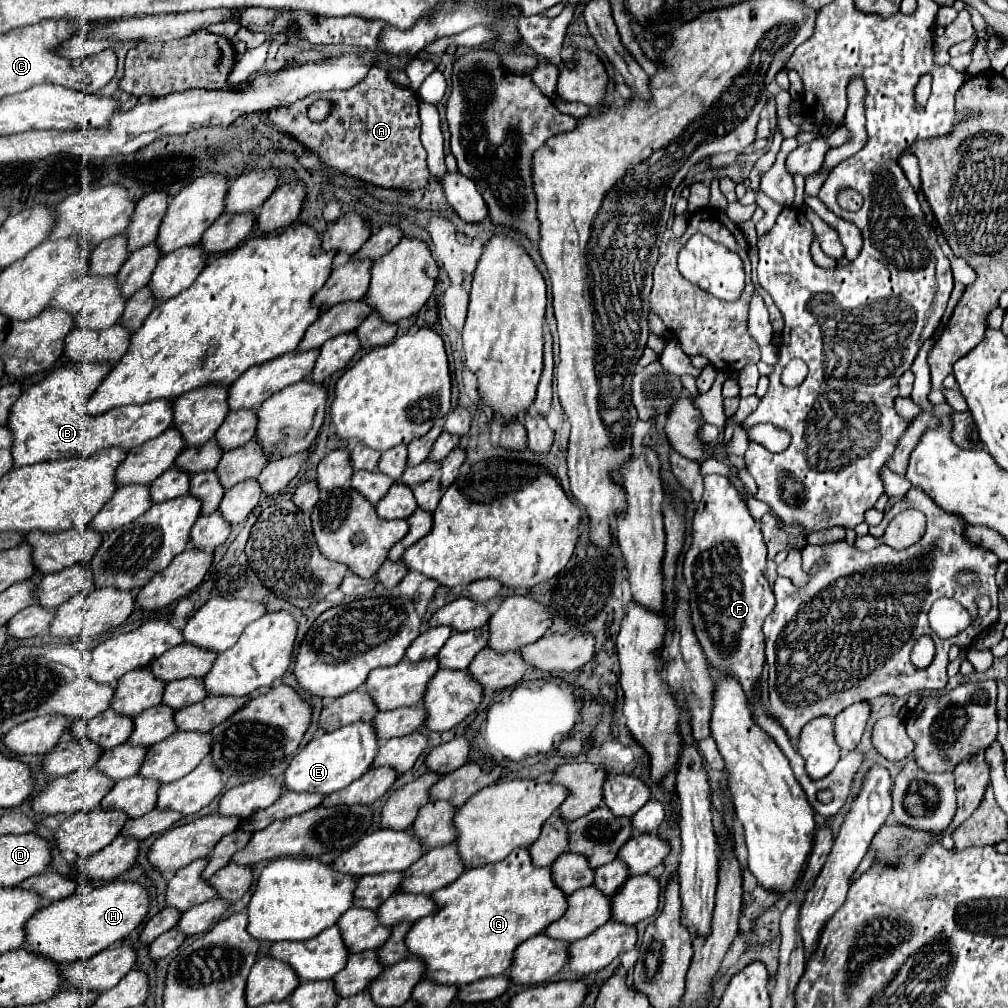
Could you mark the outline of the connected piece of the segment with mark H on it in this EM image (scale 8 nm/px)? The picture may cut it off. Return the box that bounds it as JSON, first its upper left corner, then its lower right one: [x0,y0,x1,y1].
[25,883,149,965]

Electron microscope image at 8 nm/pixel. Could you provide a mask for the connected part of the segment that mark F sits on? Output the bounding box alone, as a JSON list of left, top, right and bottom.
[683,475,775,697]

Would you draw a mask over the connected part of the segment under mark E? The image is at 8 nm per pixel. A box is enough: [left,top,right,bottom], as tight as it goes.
[283,723,377,795]

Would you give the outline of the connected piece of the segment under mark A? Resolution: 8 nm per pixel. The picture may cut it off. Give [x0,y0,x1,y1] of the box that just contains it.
[267,65,429,189]

